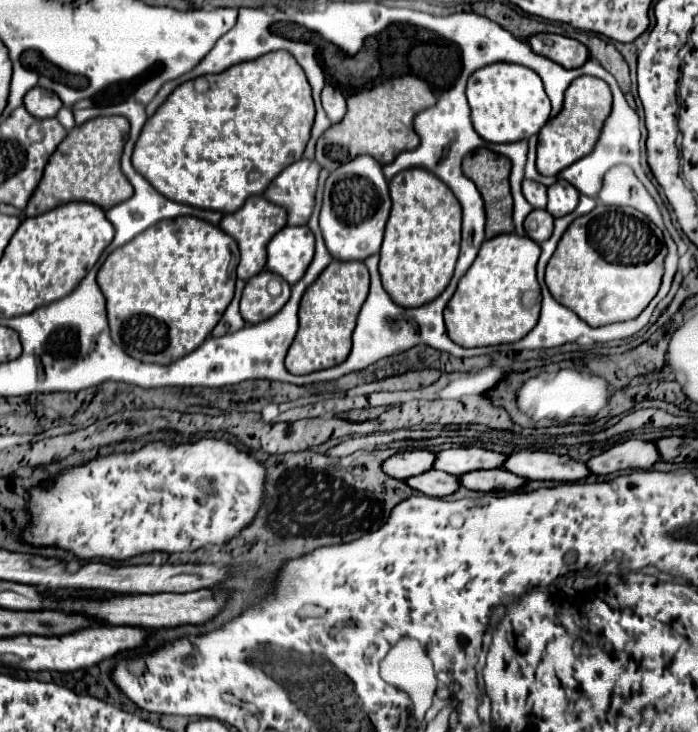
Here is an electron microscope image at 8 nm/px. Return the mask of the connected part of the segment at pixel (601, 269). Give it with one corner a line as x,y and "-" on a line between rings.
597,203
597,207
577,217
569,229
563,233
557,251
547,263
545,283
551,295
573,313
577,313
587,325
601,327
617,321
635,319
657,295
663,277
663,261
667,257
667,247
663,241
661,229
647,219
647,215
631,209
631,207
607,207

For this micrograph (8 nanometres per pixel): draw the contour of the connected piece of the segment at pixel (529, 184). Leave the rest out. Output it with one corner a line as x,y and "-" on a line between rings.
523,181
523,197
529,201
531,207
535,209
545,209
547,205
547,187
537,183
537,181

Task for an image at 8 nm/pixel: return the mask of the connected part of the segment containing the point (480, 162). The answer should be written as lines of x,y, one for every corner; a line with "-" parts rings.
475,149
463,159
463,173
465,173
465,177
469,177
475,183
475,187
479,189
483,203
485,203
485,215
487,215
485,233
487,233
487,237
515,231
513,219
511,219
513,199
511,199
511,189
509,189
509,171
511,171
509,159
503,155
497,155
489,149

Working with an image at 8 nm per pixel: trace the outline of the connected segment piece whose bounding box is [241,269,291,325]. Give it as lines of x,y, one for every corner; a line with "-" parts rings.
261,271
259,275
255,275
253,279
247,281
243,297
241,297
241,315
247,323
255,325
259,321
265,321
269,317
273,317
289,299
291,289
287,281
281,281
283,285
283,293
279,297
271,297
267,293
267,283
275,277
275,273
271,271

